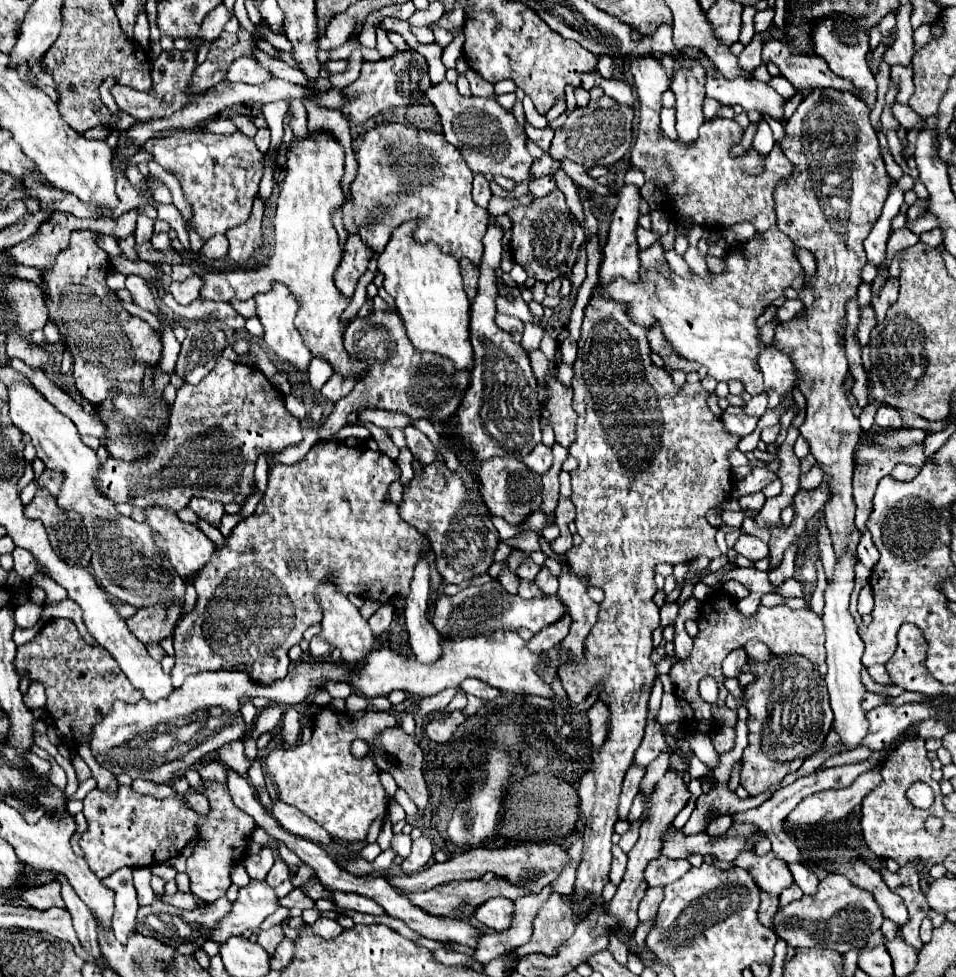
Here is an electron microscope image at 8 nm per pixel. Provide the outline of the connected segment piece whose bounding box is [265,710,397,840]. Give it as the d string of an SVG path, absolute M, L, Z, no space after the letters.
M321 710L315 718L311 742L297 750L275 748L265 758L265 772L279 788L279 800L299 808L337 840L365 840L375 818L385 814L385 790L379 782L379 770L371 756L357 760L349 748L355 738L373 744L373 736L385 728L397 726L397 718L389 712L365 712L363 718L351 720L345 714Z

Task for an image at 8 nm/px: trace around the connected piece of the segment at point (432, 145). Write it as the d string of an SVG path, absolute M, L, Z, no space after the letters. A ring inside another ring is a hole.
M381 124L363 136L357 162L359 174L353 182L353 200L343 204L345 230L357 228L362 240L374 252L381 253L395 228L417 218L421 222L413 236L419 244L431 240L441 252L469 258L475 266L481 266L487 210L473 202L473 172L461 152L453 148L443 134L403 124Z

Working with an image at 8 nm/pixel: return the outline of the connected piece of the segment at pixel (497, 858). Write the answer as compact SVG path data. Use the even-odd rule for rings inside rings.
M531 842L531 844L515 844L505 848L473 848L459 856L453 856L445 864L433 864L415 874L403 874L387 878L389 884L399 892L421 892L435 888L437 884L445 884L451 880L479 880L485 872L493 872L499 878L505 878L509 884L523 888L527 894L539 894L551 880L555 880L561 868L567 862L567 850L557 842Z

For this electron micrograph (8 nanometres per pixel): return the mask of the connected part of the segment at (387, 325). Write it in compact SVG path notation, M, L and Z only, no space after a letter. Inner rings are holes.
M375 296L375 314L367 318L355 316L345 332L345 350L359 360L369 360L369 372L361 376L353 392L341 398L327 420L319 426L319 442L337 438L337 432L347 426L347 416L365 408L403 412L413 420L425 418L429 422L441 422L453 416L469 388L469 372L457 372L451 360L437 354L419 352L413 348L405 334L405 326L397 312L389 312L387 304Z

